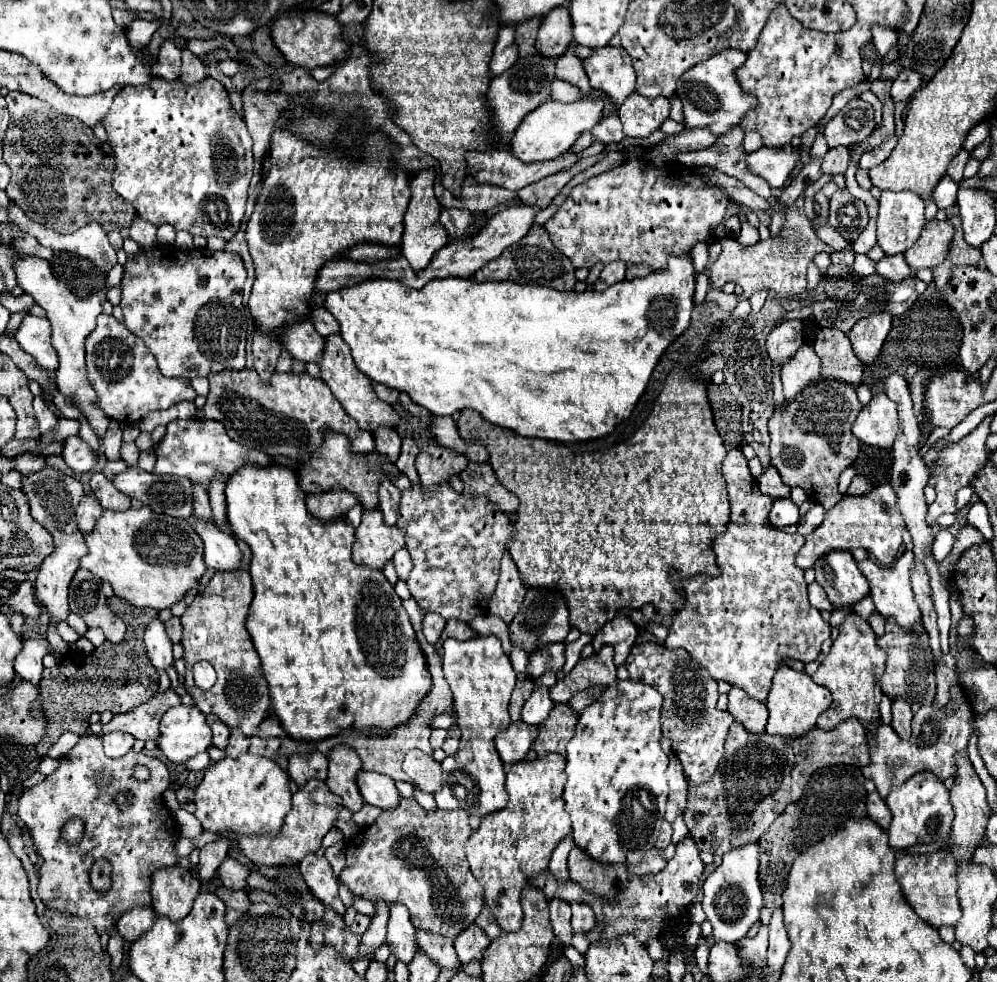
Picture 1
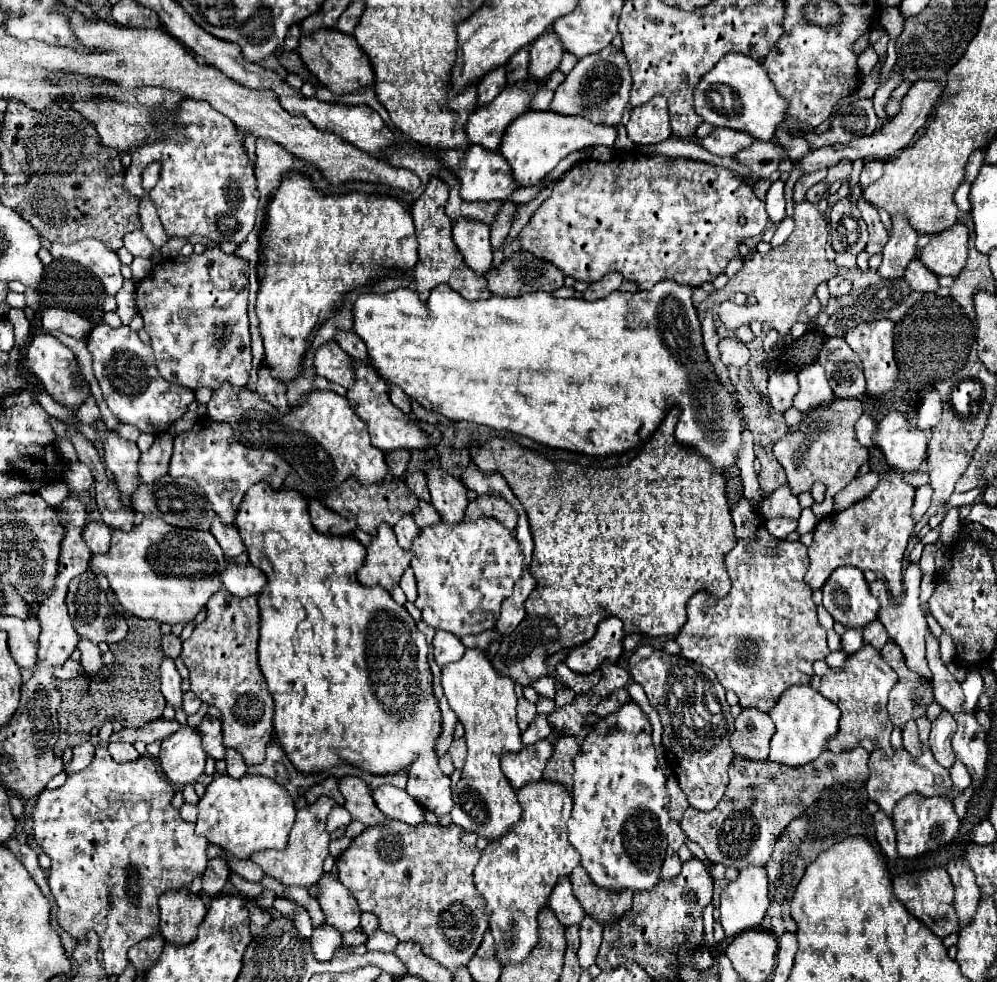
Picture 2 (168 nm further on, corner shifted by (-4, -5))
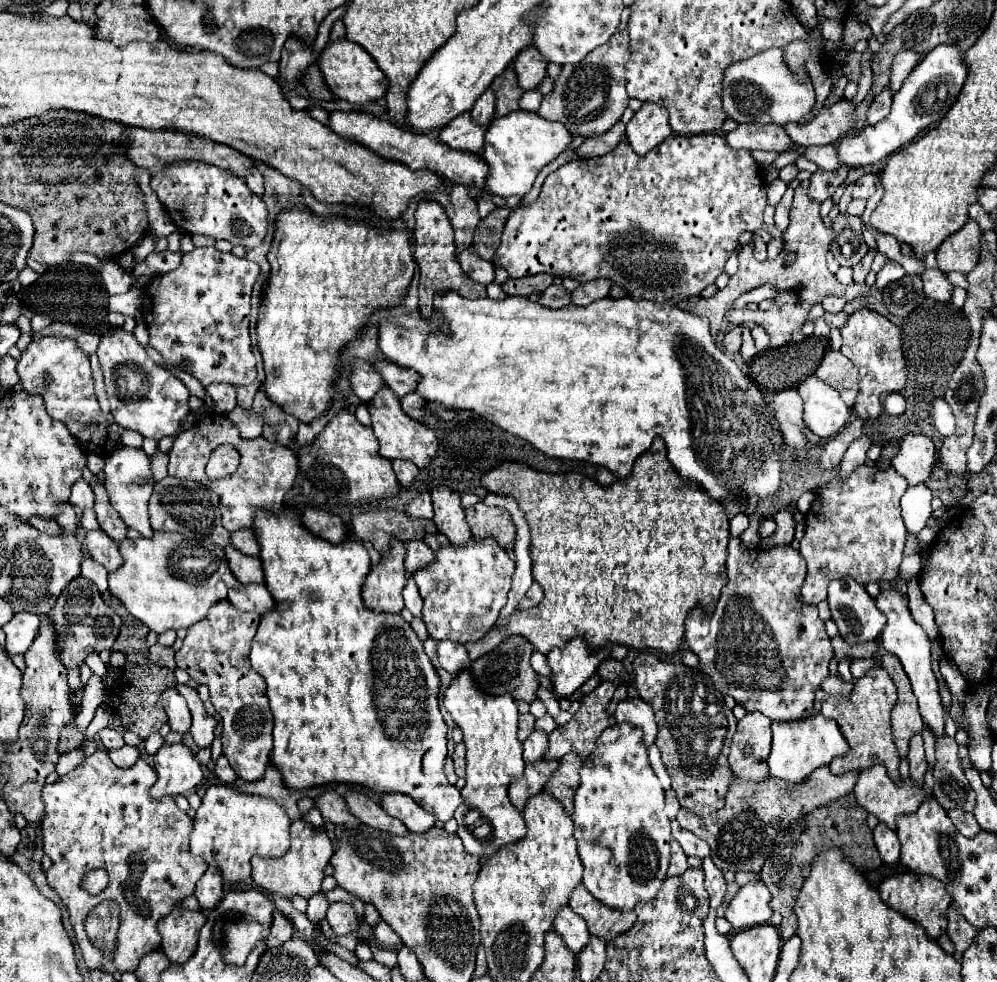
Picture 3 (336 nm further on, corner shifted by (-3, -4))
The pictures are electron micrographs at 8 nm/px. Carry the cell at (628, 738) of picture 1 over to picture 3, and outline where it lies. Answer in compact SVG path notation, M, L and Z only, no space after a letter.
M614 724L596 740L596 750L580 768L580 786L574 794L574 838L584 864L584 886L602 904L632 910L642 900L652 900L662 888L670 860L670 820L664 812L664 790L648 762L642 730L634 724Z

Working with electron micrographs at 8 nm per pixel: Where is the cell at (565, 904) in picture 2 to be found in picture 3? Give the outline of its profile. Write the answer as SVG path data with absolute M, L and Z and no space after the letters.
M570 906L560 908L560 912L556 914L556 920L554 920L554 930L564 938L566 946L574 954L578 954L590 940L590 932L588 932L582 916L576 916Z

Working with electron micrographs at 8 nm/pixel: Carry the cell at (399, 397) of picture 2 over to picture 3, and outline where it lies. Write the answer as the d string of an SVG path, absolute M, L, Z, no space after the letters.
M410 392L408 396L400 398L400 404L402 404L404 412L406 412L410 418L422 420L422 416L424 416L424 404L426 404L426 400L424 400L424 398L420 398L416 392Z

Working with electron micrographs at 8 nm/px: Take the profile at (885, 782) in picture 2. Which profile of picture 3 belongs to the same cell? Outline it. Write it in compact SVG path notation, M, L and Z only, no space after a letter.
M874 764L872 768L866 768L860 772L858 784L854 786L854 796L862 808L866 808L870 814L876 814L878 820L886 822L888 828L894 830L896 828L896 816L916 812L916 808L922 804L922 800L926 796L926 790L924 790L924 784L912 782L912 778L900 780L896 784L894 780L890 780L890 776L886 774L886 768L882 764Z

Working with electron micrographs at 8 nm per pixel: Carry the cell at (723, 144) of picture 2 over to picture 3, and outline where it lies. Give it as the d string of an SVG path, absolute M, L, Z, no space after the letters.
M744 124L738 126L736 130L728 132L726 144L734 150L772 150L772 152L782 152L784 148L792 146L792 140L788 138L784 126L760 126L760 124Z

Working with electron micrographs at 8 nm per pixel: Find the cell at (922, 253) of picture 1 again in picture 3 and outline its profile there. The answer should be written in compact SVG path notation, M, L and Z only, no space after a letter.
M968 220L958 232L948 236L936 250L938 268L942 272L962 272L968 274L980 254L980 228L974 220Z

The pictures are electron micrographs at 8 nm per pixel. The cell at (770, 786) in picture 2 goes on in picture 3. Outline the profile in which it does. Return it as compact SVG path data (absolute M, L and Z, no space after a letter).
M828 766L812 772L812 776L808 776L804 784L784 784L774 776L768 776L762 782L740 780L738 776L732 776L730 788L724 798L726 804L716 812L716 824L712 824L712 814L696 816L694 812L688 812L684 808L678 810L676 820L680 822L682 828L694 832L698 838L710 844L712 848L710 858L720 870L760 872L772 850L774 838L780 830L788 828L790 822L798 820L802 814L810 812L812 808L824 806L840 796L850 794L856 786L858 776L860 772L844 772L836 776L830 772Z

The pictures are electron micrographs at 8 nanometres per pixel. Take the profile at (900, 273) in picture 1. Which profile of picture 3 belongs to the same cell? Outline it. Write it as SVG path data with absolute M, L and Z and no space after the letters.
M932 268L932 270L926 270L920 274L922 282L924 282L924 294L932 300L938 300L938 302L948 302L950 300L950 294L954 290L954 286L946 280L946 274L940 272L938 268Z

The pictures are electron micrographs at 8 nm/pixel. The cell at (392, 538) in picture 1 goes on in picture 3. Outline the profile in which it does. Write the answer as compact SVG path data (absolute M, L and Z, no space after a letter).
M392 538L388 554L382 554L380 562L372 566L362 584L364 604L378 612L400 612L404 608L402 600L404 584L406 584L404 544Z

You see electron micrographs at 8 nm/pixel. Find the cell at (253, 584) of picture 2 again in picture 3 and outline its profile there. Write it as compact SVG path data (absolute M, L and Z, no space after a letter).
M242 584L238 590L228 592L228 600L242 612L264 614L272 610L274 600L264 584Z

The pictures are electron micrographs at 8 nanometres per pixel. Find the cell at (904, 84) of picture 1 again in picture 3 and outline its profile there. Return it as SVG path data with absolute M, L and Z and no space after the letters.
M888 86L880 94L876 94L876 98L868 110L868 124L876 124L888 116L888 112L892 108L892 96L894 96L894 92Z

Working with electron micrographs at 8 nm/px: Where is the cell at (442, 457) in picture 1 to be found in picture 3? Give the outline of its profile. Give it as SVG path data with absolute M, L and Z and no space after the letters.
M448 486L432 488L432 504L434 504L434 524L446 534L452 544L466 544L472 538L472 532L466 524L464 508L460 506L460 494Z

